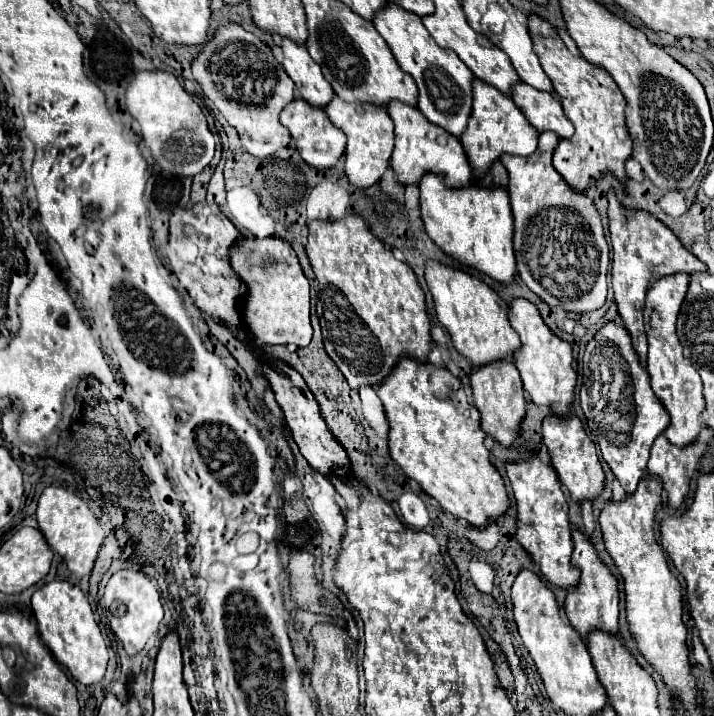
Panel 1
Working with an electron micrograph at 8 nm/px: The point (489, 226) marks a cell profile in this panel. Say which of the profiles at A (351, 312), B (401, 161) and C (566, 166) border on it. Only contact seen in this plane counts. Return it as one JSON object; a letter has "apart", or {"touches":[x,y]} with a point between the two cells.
{"A":"apart","B":{"touches":[443,181]},"C":"apart"}

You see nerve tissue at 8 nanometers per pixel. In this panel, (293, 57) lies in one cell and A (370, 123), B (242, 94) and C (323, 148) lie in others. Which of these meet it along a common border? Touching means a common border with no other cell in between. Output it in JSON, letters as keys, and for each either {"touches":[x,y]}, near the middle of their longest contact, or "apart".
{"A":{"touches":[329,102]},"B":{"touches":[289,78]},"C":{"touches":[309,103]}}

